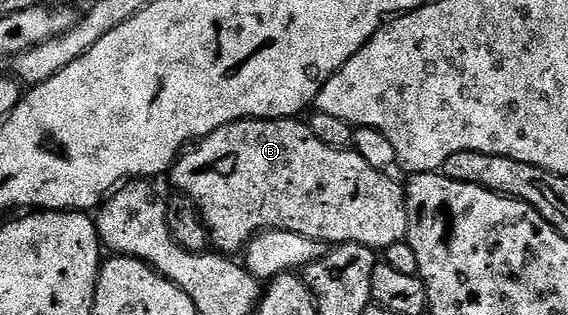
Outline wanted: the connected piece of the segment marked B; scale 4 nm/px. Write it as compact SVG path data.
M282 117L281 119L265 119L264 121L238 121L229 123L217 131L213 131L209 136L202 138L194 147L188 148L180 156L179 160L171 166L169 178L176 185L178 192L182 196L188 197L198 209L203 217L203 222L207 225L207 230L211 236L211 245L220 254L235 255L235 252L246 250L246 247L257 233L266 233L268 229L284 229L293 231L297 235L305 235L309 239L327 242L328 246L336 245L364 245L376 251L389 248L393 243L407 240L407 194L404 186L399 185L384 170L369 167L365 159L355 152L354 148L334 149L325 147L313 131L302 121L293 117Z

